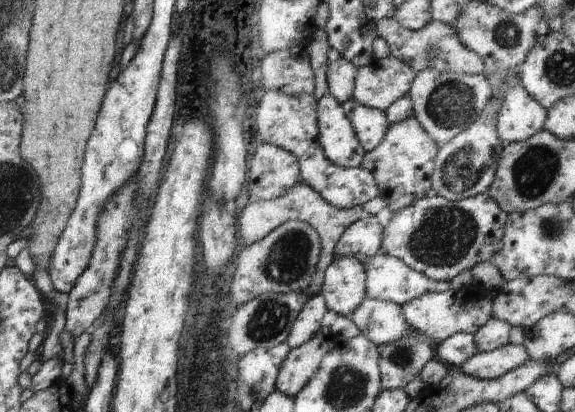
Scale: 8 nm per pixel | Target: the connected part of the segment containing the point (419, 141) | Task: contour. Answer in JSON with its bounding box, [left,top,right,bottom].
[362,116,439,213]

